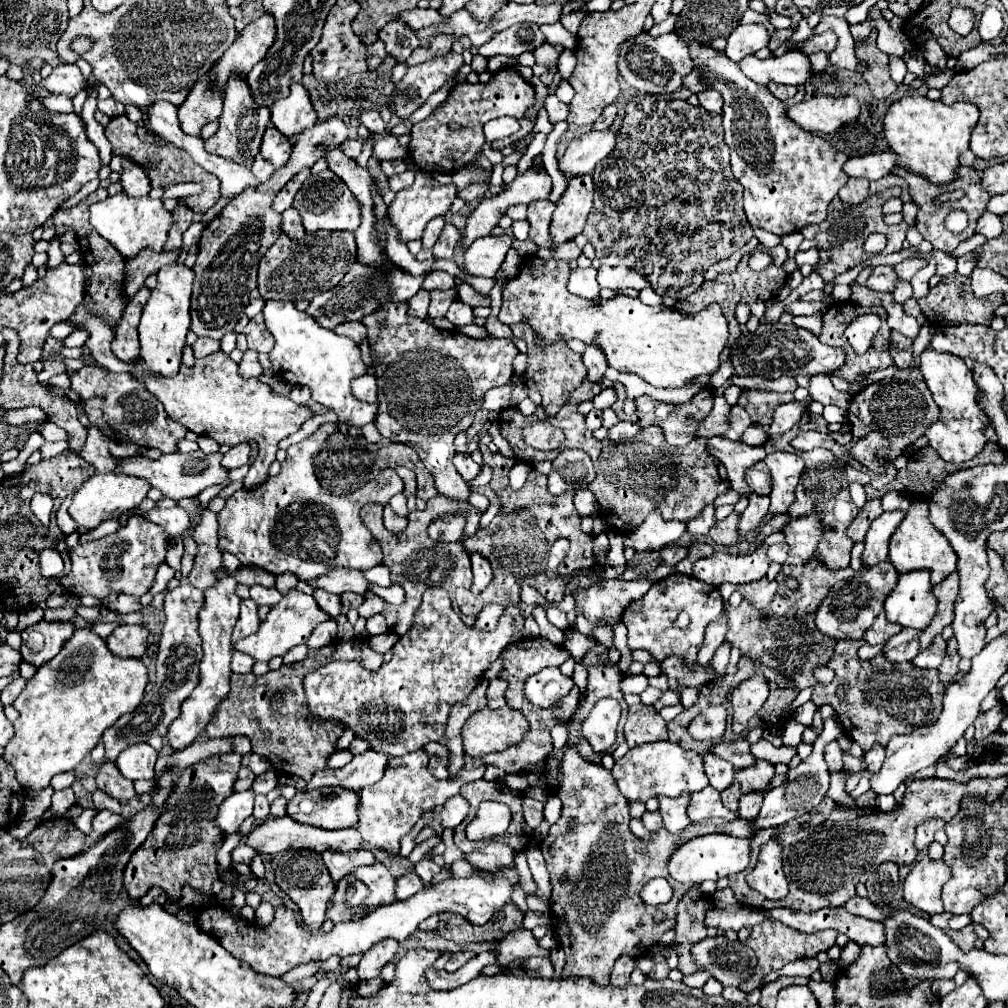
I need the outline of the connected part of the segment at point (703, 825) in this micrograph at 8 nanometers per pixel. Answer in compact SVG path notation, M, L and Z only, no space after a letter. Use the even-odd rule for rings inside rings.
M573 744L565 750L563 754L563 760L561 760L561 786L557 790L557 796L559 800L563 802L563 812L561 812L561 818L557 820L555 826L549 828L549 836L547 840L541 842L541 852L543 852L543 858L547 862L547 870L551 874L551 888L553 888L553 898L551 898L551 912L553 912L553 922L559 922L557 924L557 940L559 940L559 946L563 948L565 952L565 968L563 968L563 978L571 978L571 976L587 976L591 980L595 980L597 984L605 986L609 984L609 972L615 964L617 958L621 956L643 956L651 952L651 948L661 940L661 934L667 930L667 928L673 928L675 926L675 906L679 902L681 896L685 896L685 892L689 892L693 888L693 884L681 884L677 880L673 880L667 872L667 864L669 864L669 858L671 854L685 842L697 838L697 836L705 836L705 834L729 834L729 836L751 836L753 832L749 832L749 820L741 820L741 818L735 818L731 822L727 820L703 820L703 822L695 822L695 824L689 824L689 828L685 828L685 832L679 832L677 836L671 836L665 828L659 830L659 832L652 833L651 840L649 842L641 842L637 840L631 830L629 830L629 802L621 796L617 784L615 784L615 778L609 770L605 770L603 766L595 764L595 762L589 762L585 758L581 758L579 746ZM575 818L577 824L575 824L575 830L567 832L567 822ZM653 878L665 878L669 880L671 888L673 888L673 898L667 902L667 904L661 904L661 906L649 906L641 900L639 892L643 890L643 886L653 880ZM657 912L663 912L665 914L665 920L659 924L655 922L655 914ZM563 922L587 922L587 924L581 924L581 930L579 926L561 926Z

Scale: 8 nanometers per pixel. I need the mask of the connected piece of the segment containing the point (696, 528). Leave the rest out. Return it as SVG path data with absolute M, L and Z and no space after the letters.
M707 504L705 510L701 512L701 516L697 516L697 520L687 522L687 532L693 536L705 536L715 524L717 524L715 508L713 508L713 504Z

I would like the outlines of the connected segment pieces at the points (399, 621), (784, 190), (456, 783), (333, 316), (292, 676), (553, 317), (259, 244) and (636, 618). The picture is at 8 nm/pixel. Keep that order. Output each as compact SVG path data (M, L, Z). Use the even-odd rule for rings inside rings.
M437 494L437 496L433 496L427 502L425 510L415 510L415 512L409 514L409 524L407 524L407 528L401 534L393 534L387 528L383 528L383 506L381 504L367 504L367 506L361 508L361 518L363 518L365 526L381 542L383 564L389 566L389 570L391 570L391 582L399 584L405 590L405 594L407 594L405 604L389 606L389 608L383 610L383 616L387 620L387 624L389 624L389 630L393 630L393 632L397 632L401 636L411 628L413 608L419 606L425 588L437 586L437 584L443 584L445 590L459 588L459 584L465 586L465 588L471 586L471 564L469 564L469 554L467 554L467 550L463 547L463 542L480 528L482 513L475 507L471 507L471 512L464 511L466 524L462 539L457 540L457 542L451 542L451 544L439 544L439 542L429 538L427 528L429 528L431 522L435 522L437 518L441 518L447 512L453 512L453 506L449 504L449 500L445 500L445 496Z
M689 40L693 68L699 70L703 82L723 94L723 130L725 144L731 148L731 170L745 188L745 214L753 228L763 228L777 236L799 232L809 224L825 220L829 202L837 196L849 176L843 166L847 154L837 152L825 138L805 132L787 116L787 104L741 74L737 62L707 44Z
M425 750L391 758L383 778L377 784L365 786L361 790L361 812L359 812L357 830L361 832L365 842L387 854L399 854L401 838L409 834L409 830L419 820L423 810L443 806L451 796L459 794L459 788L463 784L483 778L483 770L485 770L485 766L481 766L481 768L473 768L473 772L459 772L457 778L453 780L437 780L427 764L429 764L429 756Z
M355 262L335 288L331 288L329 292L325 292L309 302L307 314L313 316L317 320L317 324L321 324L323 328L333 330L337 324L361 320L363 316L375 312L379 308L379 304L383 304L383 302L407 302L415 292L419 292L425 276L427 274L411 276L409 272L405 272L397 266L387 266L383 270L377 270L377 268Z
M353 638L353 640L339 640L331 642L325 648L309 650L307 664L305 660L281 666L277 672L267 672L263 676L255 676L253 672L247 674L231 674L231 692L217 704L215 716L207 724L207 736L209 738L221 738L221 736L237 736L243 734L251 740L253 752L265 756L273 770L279 774L297 774L303 780L309 780L315 770L323 770L327 766L329 756L337 750L337 740L341 736L341 730L345 726L337 720L323 720L319 716L313 716L307 708L305 700L305 688L303 680L309 672L317 670L319 666L327 664L321 662L321 654L333 654L331 660L357 660L361 662L369 672L377 672L383 664L383 656L375 654L365 638ZM273 692L283 692L283 706L279 710L271 710L269 698Z
M525 256L519 268L519 274L509 280L503 290L503 306L499 312L499 320L503 324L517 324L527 322L533 326L539 344L553 344L553 340L583 340L585 344L593 342L603 348L607 362L617 372L631 372L641 376L645 382L653 384L655 388L679 388L689 384L693 378L703 374L713 374L719 368L721 352L727 348L729 340L729 322L721 312L717 302L709 304L705 310L693 316L681 316L671 308L653 308L645 306L639 298L629 296L615 296L609 300L599 298L599 306L595 308L591 300L583 300L567 290L567 276L569 264L565 260L541 260L537 256Z
M337 118L319 122L313 128L299 134L293 144L289 162L279 168L267 182L245 188L225 210L205 226L199 242L197 262L193 266L195 284L191 296L191 330L197 336L209 336L221 340L227 332L235 330L235 324L245 312L249 292L257 286L257 266L263 254L281 234L281 214L273 212L273 196L303 168L311 168L315 160L323 156L323 148L339 146L349 136L349 130Z
M671 574L659 582L655 582L651 586L651 590L639 598L639 600L633 600L625 610L623 610L623 616L621 616L621 622L627 626L629 634L629 648L635 650L635 648L641 648L641 650L647 650L655 660L665 660L667 656L679 656L683 658L685 662L685 668L695 672L695 666L697 666L697 654L705 642L705 630L707 626L717 620L719 616L723 614L723 598L719 594L719 590L715 586L709 586L705 584L703 580L697 580L693 576L685 576L685 574Z

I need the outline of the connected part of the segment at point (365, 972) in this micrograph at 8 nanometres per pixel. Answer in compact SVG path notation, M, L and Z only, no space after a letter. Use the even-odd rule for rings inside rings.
M389 938L389 940L381 940L377 942L369 952L363 954L357 970L359 970L359 978L361 980L371 980L377 978L381 968L397 954L397 940Z

